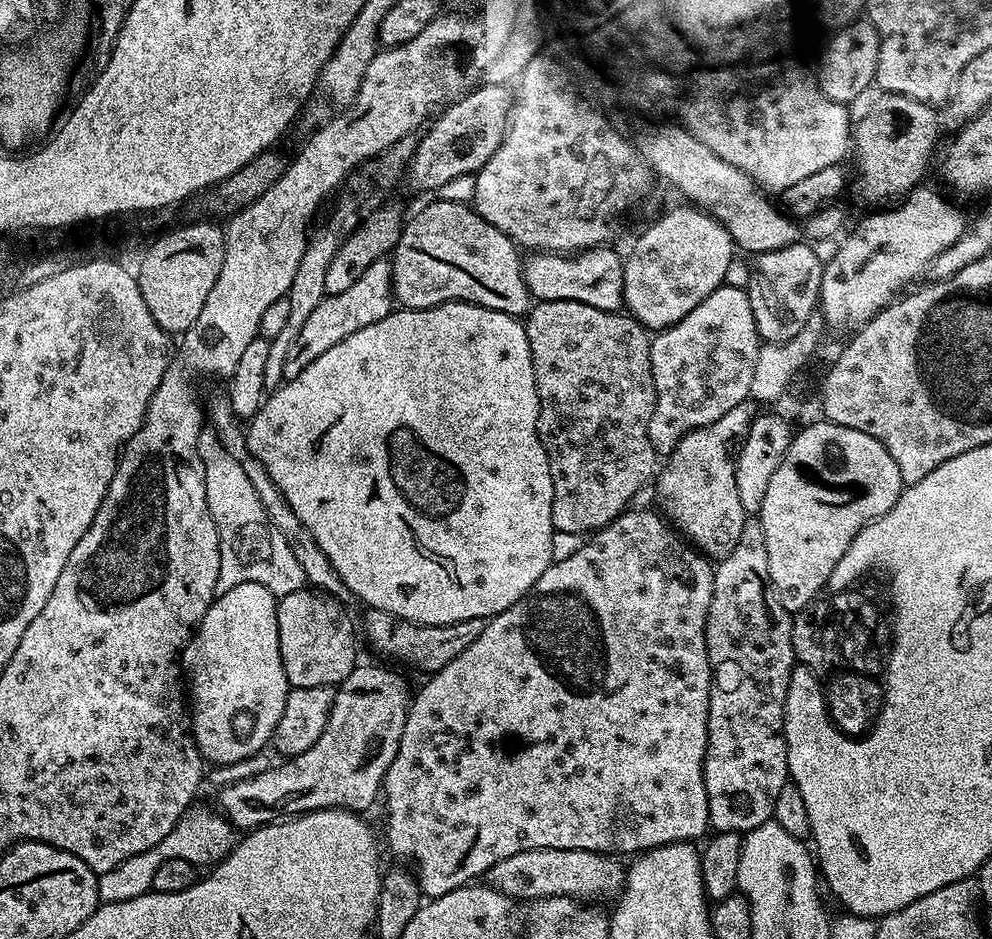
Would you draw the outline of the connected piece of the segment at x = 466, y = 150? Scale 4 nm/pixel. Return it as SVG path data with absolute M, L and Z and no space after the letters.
M477 86L468 95L449 104L427 125L428 133L414 144L406 169L410 187L435 193L454 178L472 176L486 166L504 140L504 125L508 123L506 96L500 92L503 91L496 86Z

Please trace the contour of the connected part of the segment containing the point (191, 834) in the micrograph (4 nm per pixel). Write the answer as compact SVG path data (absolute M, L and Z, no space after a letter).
M193 806L177 822L174 830L170 830L170 834L166 834L161 847L151 848L142 854L134 854L134 858L126 858L126 862L114 866L114 870L99 873L96 889L101 901L106 904L126 902L130 898L145 896L146 893L152 891L154 874L158 870L158 866L162 866L162 862L166 862L170 858L182 858L197 866L203 866L203 864L215 866L232 851L237 839L237 833L232 825L220 815L219 811L212 809L211 812L208 808Z

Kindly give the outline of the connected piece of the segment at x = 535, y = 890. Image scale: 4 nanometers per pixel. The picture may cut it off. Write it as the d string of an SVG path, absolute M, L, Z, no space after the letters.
M539 848L538 850L522 850L510 858L502 858L486 874L486 883L489 888L496 888L503 896L510 896L515 901L531 902L544 900L548 896L570 896L581 902L600 902L607 896L615 897L624 887L625 869L620 868L619 859L599 852L587 852L586 850L554 850L553 848Z

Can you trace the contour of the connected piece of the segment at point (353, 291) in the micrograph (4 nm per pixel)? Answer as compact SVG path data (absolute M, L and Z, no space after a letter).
M383 258L375 261L352 286L347 287L342 293L325 295L324 299L318 302L318 306L311 311L305 325L290 346L289 353L286 354L284 380L298 378L298 374L302 374L302 370L306 370L306 366L310 366L314 358L326 354L330 346L338 346L342 338L350 338L350 334L362 330L362 326L382 322L382 318L386 318L393 310L392 266Z

